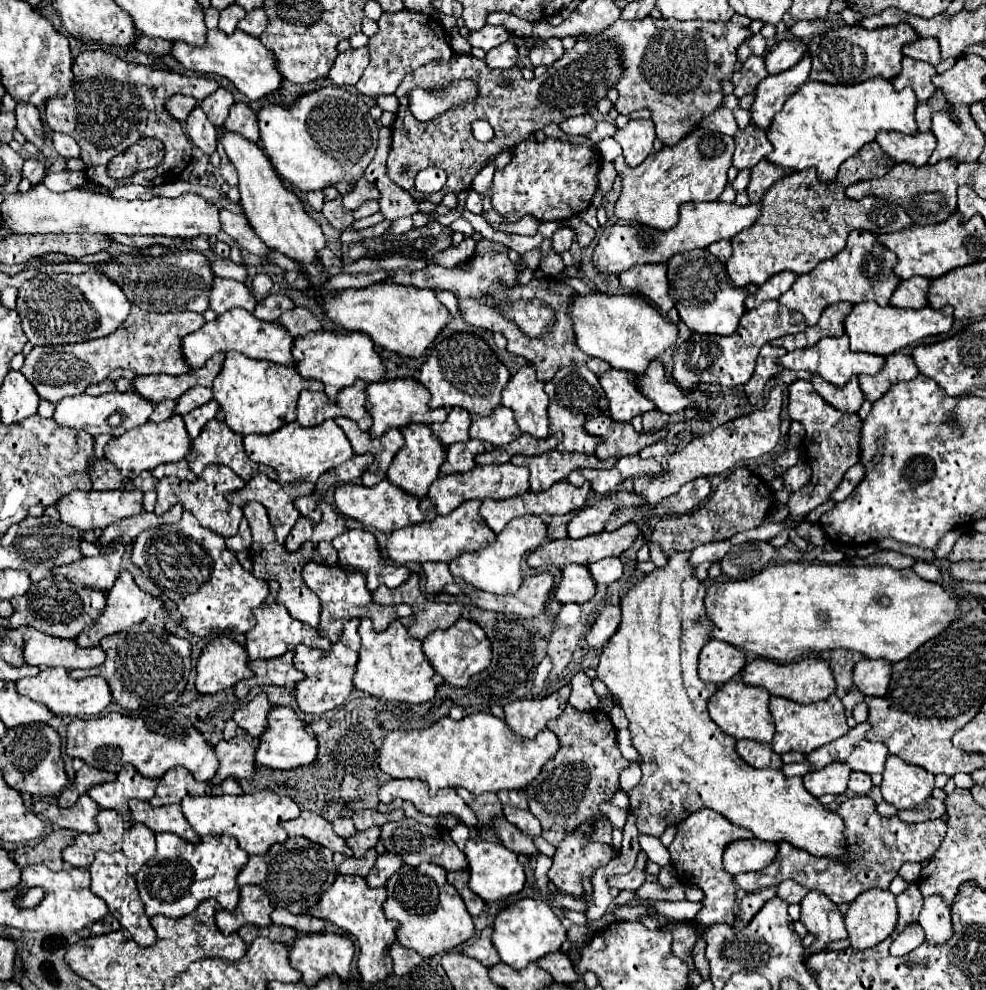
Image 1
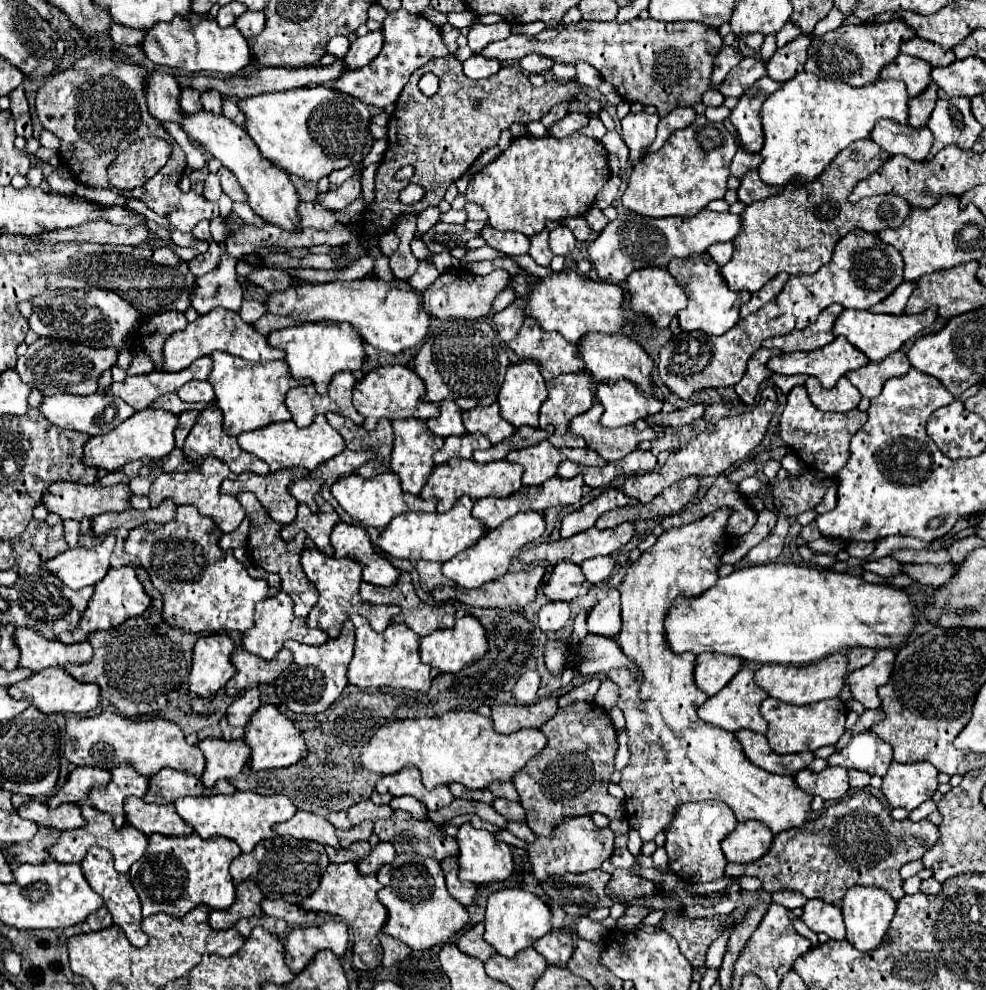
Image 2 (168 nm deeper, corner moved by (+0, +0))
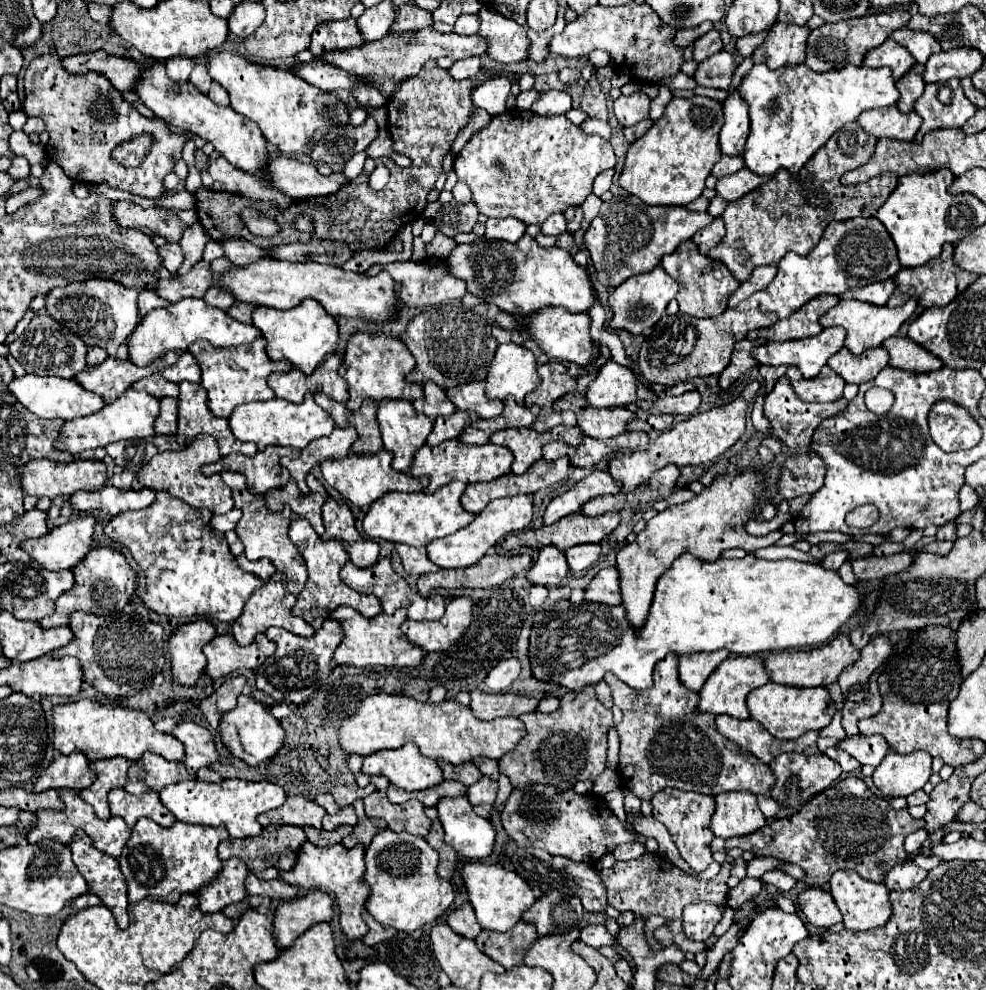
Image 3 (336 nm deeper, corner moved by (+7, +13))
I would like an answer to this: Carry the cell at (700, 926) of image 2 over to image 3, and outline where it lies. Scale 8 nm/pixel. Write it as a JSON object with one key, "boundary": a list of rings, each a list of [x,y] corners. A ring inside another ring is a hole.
{"boundary":[[[644,853],[638,859],[632,861],[618,861],[612,869],[602,869],[600,877],[606,885],[608,891],[608,905],[618,909],[620,913],[630,911],[638,919],[648,919],[652,915],[662,915],[666,919],[666,925],[670,927],[674,935],[674,943],[684,951],[684,953],[700,953],[706,949],[704,943],[694,943],[686,941],[682,933],[682,909],[688,903],[694,901],[710,901],[718,905],[726,905],[726,893],[728,893],[728,877],[730,877],[732,865],[722,863],[720,873],[710,879],[710,881],[700,881],[690,875],[686,875],[682,869],[672,865],[668,859],[660,859],[658,853]]]}

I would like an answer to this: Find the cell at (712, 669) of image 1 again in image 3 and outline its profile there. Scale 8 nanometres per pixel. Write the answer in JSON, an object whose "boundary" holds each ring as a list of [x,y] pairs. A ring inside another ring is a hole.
{"boundary":[[[724,649],[718,653],[694,653],[694,657],[680,657],[678,659],[678,677],[680,683],[686,685],[690,691],[700,691],[704,681],[710,677],[710,673],[728,657]]]}

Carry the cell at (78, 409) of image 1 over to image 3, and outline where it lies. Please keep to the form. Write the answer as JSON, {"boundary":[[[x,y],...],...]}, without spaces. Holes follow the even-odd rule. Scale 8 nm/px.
{"boundary":[[[28,373],[24,377],[14,377],[8,383],[10,393],[32,413],[46,419],[74,419],[84,417],[90,413],[96,413],[104,407],[104,401],[98,395],[90,395],[90,391],[82,389],[74,379],[58,379],[58,377],[40,377],[34,373]]]}

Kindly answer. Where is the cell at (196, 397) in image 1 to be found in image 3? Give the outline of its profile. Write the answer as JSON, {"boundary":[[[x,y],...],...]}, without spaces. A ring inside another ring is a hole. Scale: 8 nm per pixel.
{"boundary":[[[184,351],[174,365],[162,369],[162,375],[166,379],[174,381],[174,383],[180,383],[180,381],[198,383],[200,381],[200,367],[198,367],[196,359],[192,357],[192,353],[190,351]]]}

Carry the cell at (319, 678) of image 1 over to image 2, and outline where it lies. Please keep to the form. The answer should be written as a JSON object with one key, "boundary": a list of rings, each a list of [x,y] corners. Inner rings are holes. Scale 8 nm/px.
{"boundary":[[[347,620],[341,628],[339,638],[327,640],[321,646],[307,646],[295,640],[287,640],[285,648],[293,652],[293,664],[289,670],[283,670],[281,676],[275,680],[277,696],[289,706],[291,712],[297,714],[319,714],[325,712],[343,692],[347,682],[347,666],[353,656],[353,642],[355,642],[355,626]]]}

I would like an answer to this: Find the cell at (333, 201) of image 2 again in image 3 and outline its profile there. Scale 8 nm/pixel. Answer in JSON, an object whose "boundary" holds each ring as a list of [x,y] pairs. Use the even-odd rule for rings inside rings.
{"boundary":[[[284,155],[270,159],[266,171],[270,173],[270,179],[266,179],[264,183],[280,193],[286,193],[292,199],[306,199],[334,193],[346,183],[344,173],[340,171],[324,177],[316,171],[314,163],[302,163],[294,157]]]}

